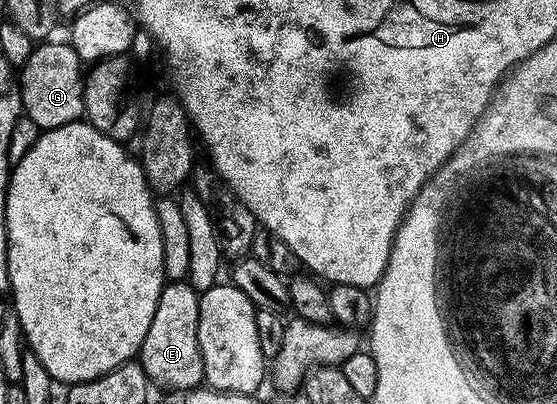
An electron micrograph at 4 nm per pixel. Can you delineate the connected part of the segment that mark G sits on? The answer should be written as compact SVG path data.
M41 43L36 46L31 59L19 75L21 103L24 116L30 117L44 130L63 127L85 117L85 78L81 56L68 43L53 45Z

